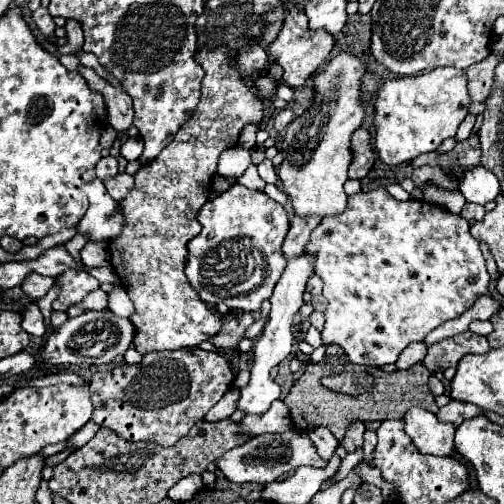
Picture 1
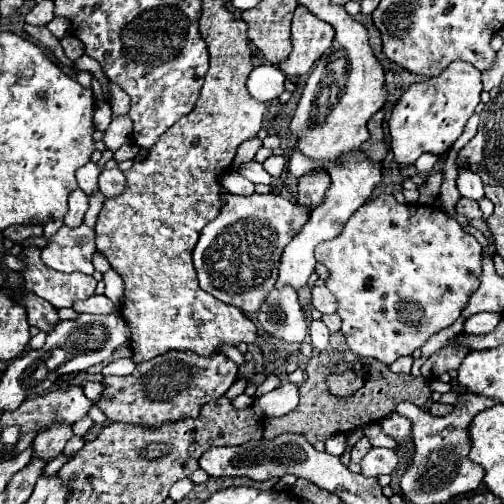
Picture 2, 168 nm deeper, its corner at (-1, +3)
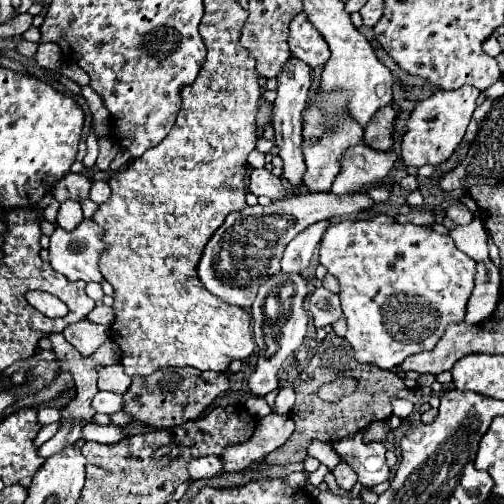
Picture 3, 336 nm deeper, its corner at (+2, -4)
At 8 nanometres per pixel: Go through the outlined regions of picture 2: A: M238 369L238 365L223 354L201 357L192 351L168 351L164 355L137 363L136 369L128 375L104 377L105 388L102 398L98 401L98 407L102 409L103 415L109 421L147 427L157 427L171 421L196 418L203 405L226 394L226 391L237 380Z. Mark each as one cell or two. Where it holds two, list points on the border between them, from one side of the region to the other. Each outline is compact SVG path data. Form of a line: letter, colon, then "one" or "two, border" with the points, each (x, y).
A: one

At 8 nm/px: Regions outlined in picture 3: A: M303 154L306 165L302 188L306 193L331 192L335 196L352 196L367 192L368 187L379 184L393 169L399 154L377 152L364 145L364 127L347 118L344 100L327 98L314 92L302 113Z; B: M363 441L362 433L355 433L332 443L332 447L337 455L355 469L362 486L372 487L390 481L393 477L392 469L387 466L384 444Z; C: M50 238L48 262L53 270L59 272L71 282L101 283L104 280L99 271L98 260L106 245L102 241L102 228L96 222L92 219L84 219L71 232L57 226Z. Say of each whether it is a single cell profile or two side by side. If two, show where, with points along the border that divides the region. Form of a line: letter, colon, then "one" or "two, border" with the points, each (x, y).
A: two, border (363, 144), (350, 145), (341, 153), (339, 170), (331, 183), (330, 191)
B: one
C: one

